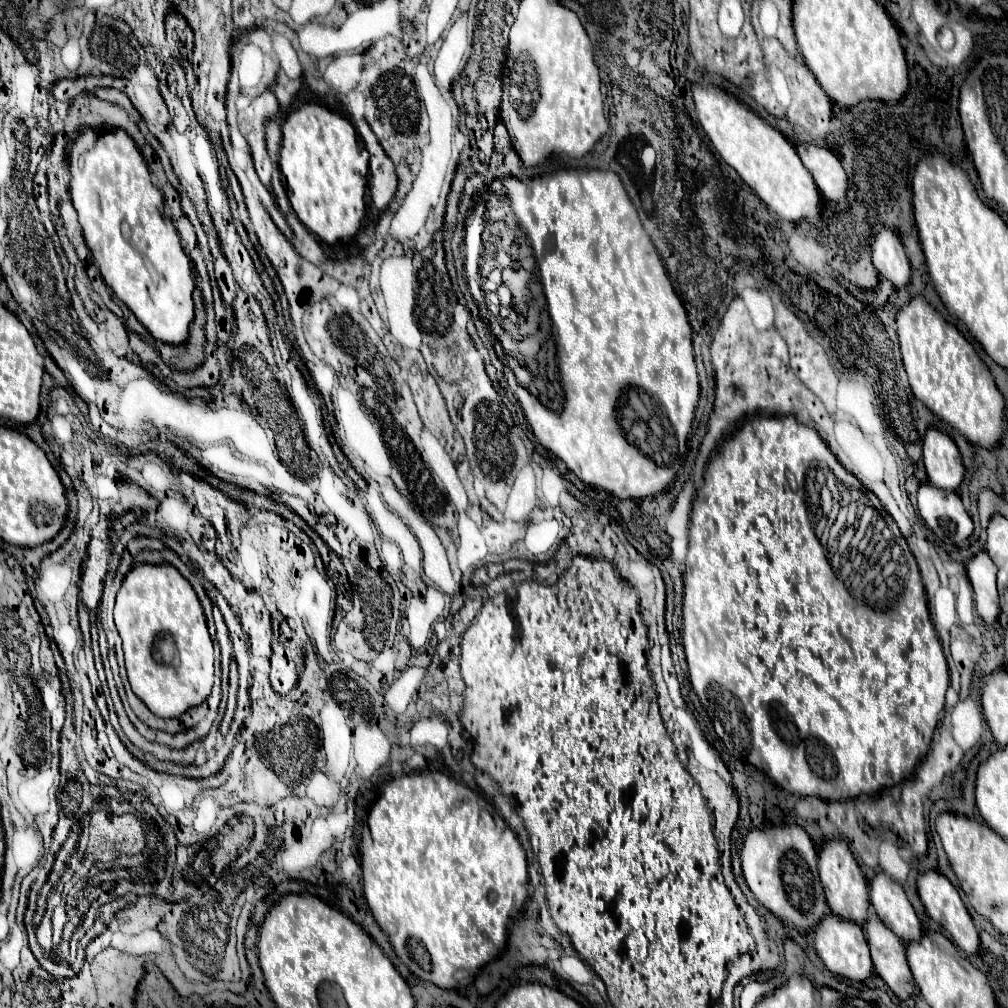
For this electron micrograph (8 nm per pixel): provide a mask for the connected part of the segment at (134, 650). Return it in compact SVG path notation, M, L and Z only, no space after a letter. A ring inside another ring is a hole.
M139 564L129 570L117 592L115 626L123 640L125 668L133 692L145 706L161 716L181 716L209 698L213 686L213 644L199 598L191 584L169 564ZM167 634L179 650L179 666L163 666L153 658L155 638Z

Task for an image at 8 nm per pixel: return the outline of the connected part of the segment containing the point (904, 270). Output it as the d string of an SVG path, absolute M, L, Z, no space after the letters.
M881 228L875 234L871 260L879 276L887 278L895 288L903 288L911 282L911 264L907 260L901 240L893 234L891 228Z

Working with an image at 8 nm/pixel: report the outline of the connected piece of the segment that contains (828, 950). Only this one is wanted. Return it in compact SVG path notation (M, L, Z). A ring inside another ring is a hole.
M825 916L823 922L815 926L815 948L825 968L835 976L843 976L855 982L865 982L873 974L873 962L869 956L867 940L855 922L843 920L839 916Z

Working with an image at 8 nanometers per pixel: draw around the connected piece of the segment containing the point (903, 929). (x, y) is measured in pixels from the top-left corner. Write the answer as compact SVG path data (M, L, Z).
M877 872L869 886L869 900L883 924L905 944L921 940L921 922L903 888L885 872Z

